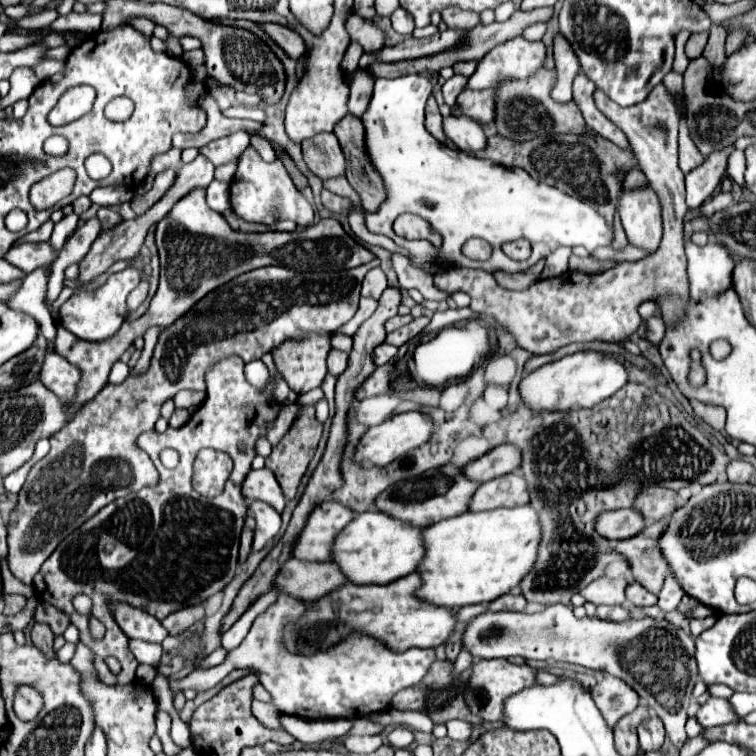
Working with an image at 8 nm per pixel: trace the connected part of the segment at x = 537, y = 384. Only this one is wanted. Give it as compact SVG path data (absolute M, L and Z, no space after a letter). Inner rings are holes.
M585 350L585 352L569 354L549 364L543 364L537 370L529 372L519 382L519 394L523 404L531 408L533 412L541 412L541 410L557 412L557 410L569 410L569 408L593 408L601 400L613 396L625 384L627 384L627 372L623 364L599 352Z

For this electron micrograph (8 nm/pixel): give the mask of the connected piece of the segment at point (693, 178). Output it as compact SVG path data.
M727 146L723 150L713 152L701 166L697 166L685 176L689 208L699 208L707 198L711 198L715 188L721 184L721 178L727 168L727 160L733 150L735 150L733 146Z

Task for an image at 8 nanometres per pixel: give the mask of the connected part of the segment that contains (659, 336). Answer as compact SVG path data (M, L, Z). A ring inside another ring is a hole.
M649 318L647 320L647 334L645 336L657 348L659 342L663 340L663 336L665 336L665 324L663 324L663 320L661 318Z

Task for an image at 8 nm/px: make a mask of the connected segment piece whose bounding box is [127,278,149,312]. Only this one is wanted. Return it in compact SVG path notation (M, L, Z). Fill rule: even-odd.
M143 278L141 280L141 284L139 284L139 288L135 288L129 296L127 296L127 306L129 306L129 312L135 312L137 310L137 306L145 300L145 296L147 296L147 280Z

